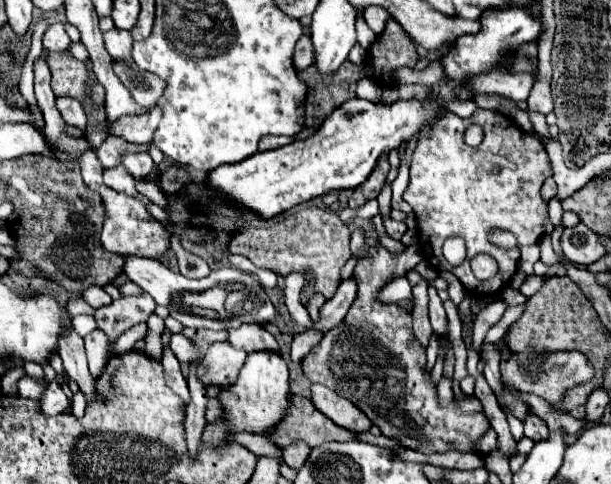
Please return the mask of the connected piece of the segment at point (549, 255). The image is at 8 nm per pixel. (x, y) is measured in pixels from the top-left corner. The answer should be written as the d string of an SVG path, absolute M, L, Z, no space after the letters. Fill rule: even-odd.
M545 234L539 241L540 244L540 260L548 265L551 266L552 264L556 262L567 262L567 263L572 263L569 261L566 257L564 256L557 256L552 248L551 245L551 236ZM557 256L557 259L556 259Z

